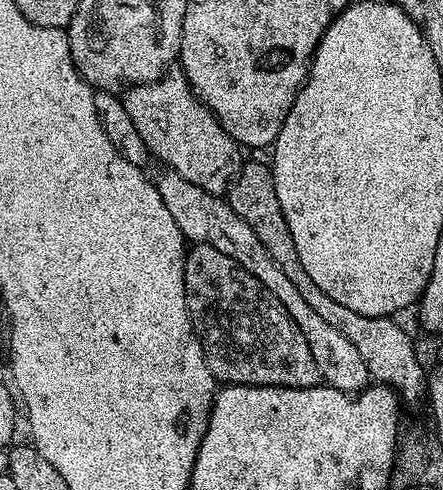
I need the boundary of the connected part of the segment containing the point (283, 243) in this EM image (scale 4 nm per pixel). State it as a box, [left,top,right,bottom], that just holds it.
[228,163,427,404]

